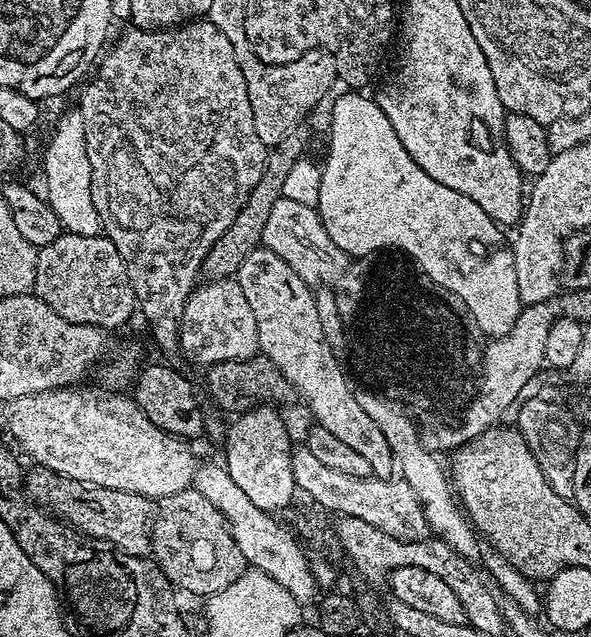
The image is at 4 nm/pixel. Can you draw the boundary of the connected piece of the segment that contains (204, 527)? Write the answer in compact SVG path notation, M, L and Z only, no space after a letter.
M192 487L159 502L152 518L151 556L173 586L205 595L222 591L246 570L223 515Z

